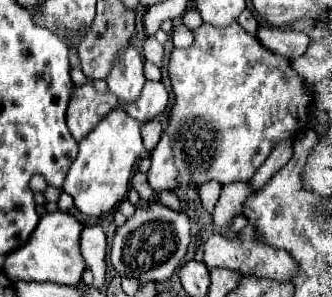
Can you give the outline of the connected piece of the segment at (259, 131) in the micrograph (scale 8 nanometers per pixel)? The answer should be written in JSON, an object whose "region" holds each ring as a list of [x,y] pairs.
{"region":[[[239,22],[229,24],[227,28],[215,28],[211,24],[195,28],[193,44],[189,48],[173,48],[167,72],[175,100],[171,104],[167,128],[161,132],[161,140],[151,152],[147,178],[155,192],[173,190],[179,184],[201,186],[209,180],[219,184],[249,182],[253,172],[269,158],[279,142],[295,140],[311,122],[315,98],[311,98],[305,80],[293,70],[287,58],[263,48],[255,36],[243,32]]]}

